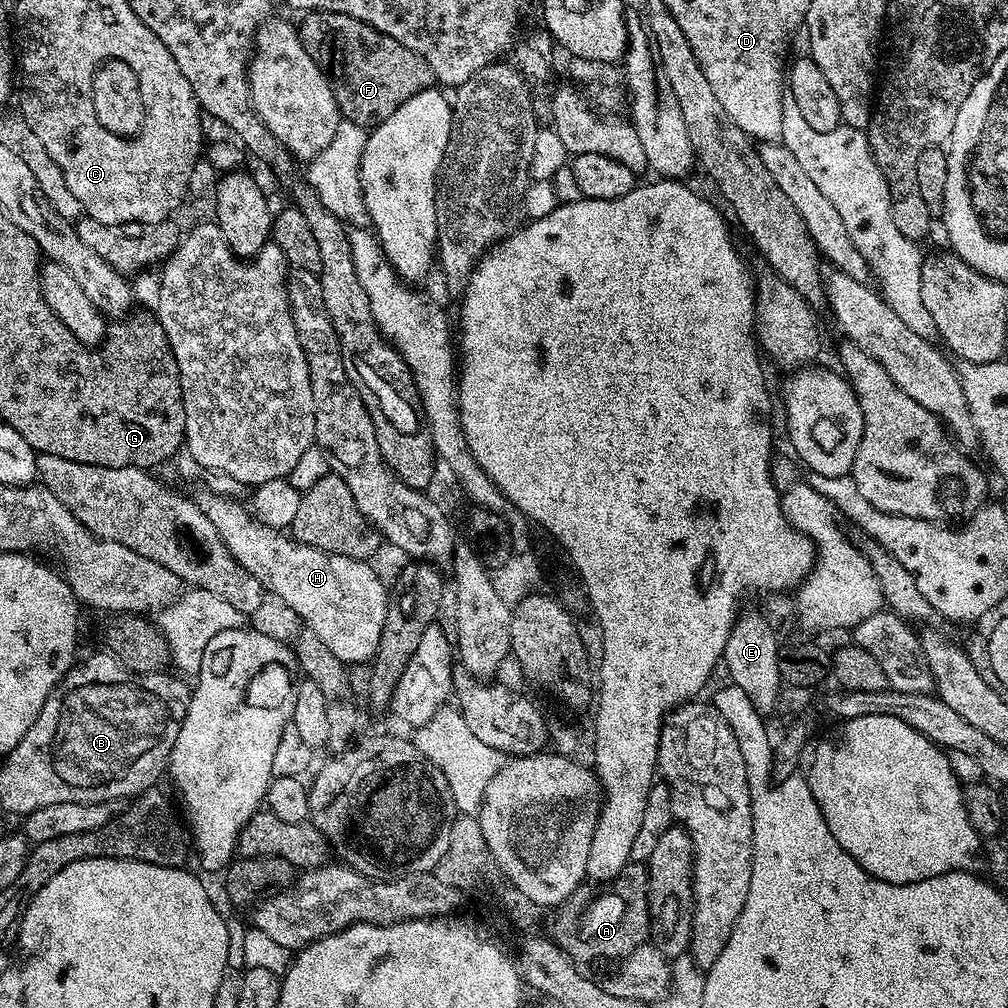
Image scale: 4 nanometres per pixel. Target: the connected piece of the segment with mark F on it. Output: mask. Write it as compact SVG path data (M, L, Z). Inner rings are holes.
M312 10L305 16L308 17L304 20L304 28L302 24L299 29L305 48L320 54L325 40L340 55L340 72L344 77L340 80L340 88L338 84L338 108L347 123L378 125L390 118L406 98L414 98L414 94L433 87L432 71L423 58L402 46L402 42L374 30L374 26L337 12Z

